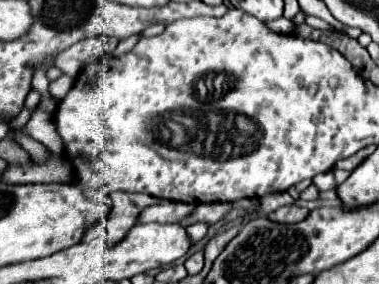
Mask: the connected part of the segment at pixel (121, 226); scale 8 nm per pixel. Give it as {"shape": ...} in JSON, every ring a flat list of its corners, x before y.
{"shape":[[113,193,113,209,105,221,107,227,107,239,103,247,113,247,113,243,119,243,127,231,135,225,141,211,149,205,161,203,161,199,151,195,139,195,139,193]]}

